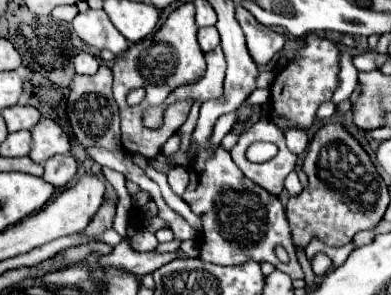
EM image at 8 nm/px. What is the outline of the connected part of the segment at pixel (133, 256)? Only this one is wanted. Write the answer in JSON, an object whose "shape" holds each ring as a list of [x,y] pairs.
{"shape":[[[122,239],[114,247],[114,251],[110,255],[100,257],[98,267],[100,269],[122,269],[122,271],[128,271],[132,275],[142,277],[142,275],[152,273],[158,267],[170,263],[174,257],[176,257],[176,253],[156,253],[156,251],[141,253],[132,251],[128,241]]]}

